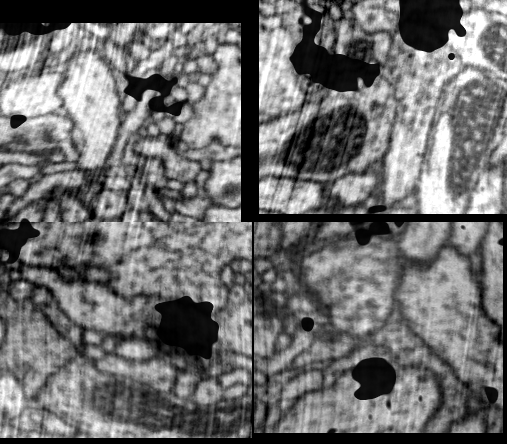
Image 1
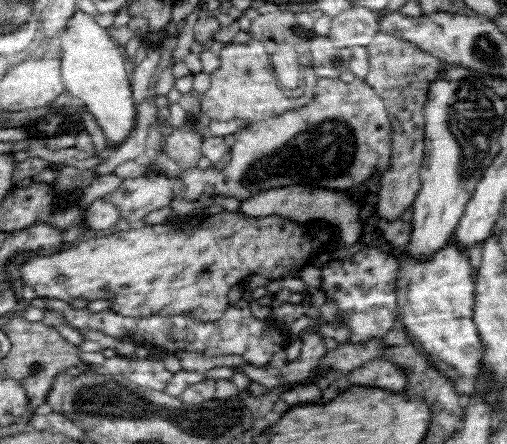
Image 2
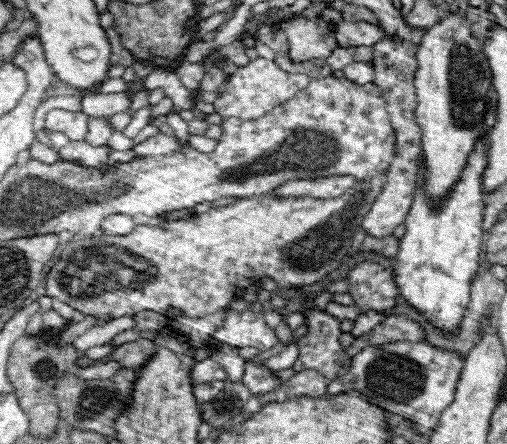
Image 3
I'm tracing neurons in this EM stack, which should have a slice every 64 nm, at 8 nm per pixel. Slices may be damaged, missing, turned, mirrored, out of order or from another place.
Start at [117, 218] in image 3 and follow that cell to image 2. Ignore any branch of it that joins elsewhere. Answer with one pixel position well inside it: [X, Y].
[101, 217]

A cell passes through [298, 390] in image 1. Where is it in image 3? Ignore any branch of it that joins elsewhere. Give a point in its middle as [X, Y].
[307, 384]

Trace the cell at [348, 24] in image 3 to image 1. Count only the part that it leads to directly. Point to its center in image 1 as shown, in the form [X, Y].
[375, 13]

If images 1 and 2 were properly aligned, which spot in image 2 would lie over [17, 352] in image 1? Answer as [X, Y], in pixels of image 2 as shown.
[24, 360]

